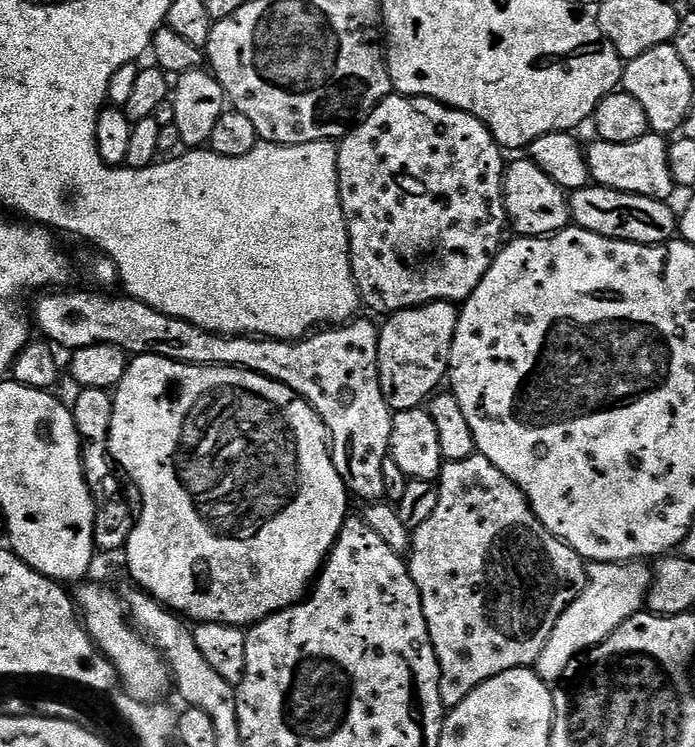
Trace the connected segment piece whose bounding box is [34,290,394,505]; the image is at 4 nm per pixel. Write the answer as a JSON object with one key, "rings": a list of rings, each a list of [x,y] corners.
{"rings":[[[48,290],[39,297],[40,300],[36,304],[36,320],[34,316],[34,324],[40,327],[40,332],[45,341],[51,342],[57,349],[68,348],[67,350],[75,350],[82,346],[98,346],[99,344],[109,344],[110,346],[118,346],[122,351],[132,356],[161,356],[162,358],[170,358],[174,362],[182,362],[183,364],[201,364],[207,368],[213,366],[223,366],[226,368],[245,368],[248,372],[257,372],[263,376],[268,376],[272,380],[282,382],[290,390],[294,390],[299,396],[303,396],[311,408],[322,418],[322,422],[328,427],[328,438],[332,449],[332,461],[334,462],[334,470],[338,470],[338,474],[342,478],[342,482],[348,487],[349,493],[353,497],[356,496],[360,500],[364,500],[365,505],[379,504],[386,497],[386,474],[384,473],[384,463],[390,458],[390,430],[392,429],[393,411],[388,407],[386,398],[382,394],[382,386],[380,385],[380,371],[378,370],[378,342],[380,341],[380,329],[374,323],[368,320],[353,319],[351,322],[343,326],[332,326],[327,330],[317,331],[315,334],[309,334],[302,340],[269,340],[267,338],[257,338],[255,336],[217,336],[213,333],[202,330],[198,326],[194,326],[185,320],[179,320],[173,316],[162,314],[158,310],[154,310],[150,306],[146,306],[141,300],[133,300],[127,294],[120,294],[115,300],[112,296],[103,296],[103,291],[98,292],[64,292],[68,290]]]}

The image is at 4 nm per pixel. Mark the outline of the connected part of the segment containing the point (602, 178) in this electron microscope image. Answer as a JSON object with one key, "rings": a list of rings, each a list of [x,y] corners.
{"rings":[[[649,134],[638,138],[638,142],[606,142],[593,139],[593,144],[587,145],[588,169],[592,180],[599,187],[613,188],[619,192],[629,192],[635,196],[645,196],[665,202],[673,198],[672,191],[677,191],[678,185],[672,181],[670,158],[668,157],[669,141],[660,134]]]}

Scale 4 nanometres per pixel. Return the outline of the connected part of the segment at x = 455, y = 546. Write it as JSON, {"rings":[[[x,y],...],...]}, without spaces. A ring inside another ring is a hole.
{"rings":[[[477,454],[462,462],[445,463],[440,470],[438,487],[440,490],[438,510],[434,510],[433,517],[412,532],[412,547],[407,553],[406,563],[408,573],[414,578],[414,586],[418,586],[430,642],[434,646],[436,657],[440,663],[442,702],[445,709],[451,710],[457,708],[475,688],[482,686],[482,682],[486,682],[506,670],[535,665],[536,659],[540,657],[550,638],[550,634],[554,634],[554,626],[558,622],[558,618],[562,618],[562,614],[580,596],[581,590],[586,586],[588,569],[585,561],[581,560],[580,555],[569,544],[563,544],[557,536],[550,534],[550,530],[546,530],[546,526],[542,526],[542,522],[538,522],[534,510],[528,504],[527,498],[524,497],[524,491],[514,482],[510,482],[510,478],[506,478],[506,474],[502,474],[502,470],[498,470],[484,456]]]}

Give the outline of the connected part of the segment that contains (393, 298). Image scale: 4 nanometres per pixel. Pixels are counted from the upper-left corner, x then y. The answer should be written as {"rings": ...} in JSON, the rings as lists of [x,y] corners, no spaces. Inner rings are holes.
{"rings":[[[389,94],[389,95],[388,95],[388,96],[387,96],[387,97],[386,97],[386,99],[385,99],[385,100],[384,100],[384,101],[383,101],[383,102],[382,102],[382,103],[380,103],[380,104],[379,104],[379,106],[377,106],[377,107],[376,107],[376,108],[375,108],[375,110],[374,110],[374,111],[372,111],[372,113],[371,113],[371,114],[369,114],[369,116],[368,116],[368,117],[367,117],[367,118],[365,118],[365,120],[363,120],[363,122],[361,122],[361,124],[360,124],[360,125],[359,125],[359,126],[358,126],[358,127],[356,127],[356,129],[355,129],[355,130],[353,130],[353,132],[351,132],[351,134],[350,134],[350,135],[349,135],[349,136],[346,136],[346,137],[344,137],[344,139],[343,139],[343,140],[341,140],[341,141],[339,141],[339,144],[338,144],[338,151],[337,151],[337,153],[336,153],[336,157],[337,157],[337,158],[338,158],[338,186],[339,186],[339,187],[340,187],[340,201],[341,201],[341,202],[342,202],[342,210],[343,210],[343,211],[344,211],[344,217],[345,217],[345,218],[346,218],[346,222],[347,222],[347,223],[348,223],[348,245],[349,245],[349,246],[350,246],[350,250],[351,250],[351,251],[352,251],[352,273],[353,273],[353,274],[354,274],[354,278],[355,278],[355,279],[356,279],[356,285],[357,285],[357,286],[358,286],[358,290],[359,290],[359,291],[360,291],[360,298],[361,298],[361,301],[362,301],[362,304],[363,304],[363,307],[364,307],[364,308],[365,308],[365,309],[367,309],[367,308],[373,308],[373,310],[374,310],[374,311],[376,311],[376,312],[384,312],[384,313],[383,313],[383,314],[391,314],[391,313],[393,313],[393,312],[401,312],[401,311],[402,311],[402,310],[406,310],[406,309],[407,309],[407,308],[417,308],[417,306],[419,306],[419,304],[433,304],[433,303],[434,303],[434,301],[435,301],[435,300],[447,300],[447,301],[449,301],[449,302],[463,302],[463,301],[465,301],[465,300],[467,300],[467,299],[468,299],[468,296],[469,296],[469,295],[470,295],[470,294],[471,294],[471,292],[473,292],[473,291],[474,291],[474,289],[475,289],[475,288],[476,288],[476,287],[477,287],[477,286],[478,286],[478,282],[482,282],[482,278],[483,278],[483,277],[484,277],[484,275],[485,275],[485,274],[486,274],[486,270],[490,270],[490,266],[491,266],[491,265],[492,265],[492,263],[493,263],[493,262],[494,262],[494,258],[495,258],[495,257],[496,257],[496,253],[497,253],[497,252],[499,252],[499,251],[500,251],[500,249],[501,249],[501,247],[502,247],[502,241],[503,241],[503,240],[504,240],[504,239],[505,239],[505,237],[504,237],[504,238],[503,238],[503,236],[504,236],[504,228],[505,228],[505,232],[506,232],[506,225],[507,225],[507,224],[508,224],[508,215],[507,215],[507,214],[506,214],[506,206],[505,206],[505,205],[504,205],[504,170],[505,170],[505,167],[506,167],[506,159],[505,159],[505,160],[504,160],[504,156],[503,156],[503,155],[504,155],[504,156],[505,156],[505,153],[504,153],[504,152],[503,152],[503,151],[502,151],[502,149],[501,149],[501,146],[500,146],[500,144],[499,144],[499,143],[498,143],[498,141],[497,141],[497,140],[495,140],[495,139],[494,139],[494,137],[493,137],[493,136],[492,136],[492,135],[491,135],[491,134],[490,134],[490,130],[489,130],[489,129],[488,129],[488,128],[487,128],[487,127],[486,127],[486,126],[485,126],[485,124],[484,124],[484,123],[482,123],[482,121],[481,121],[481,120],[479,120],[479,119],[478,119],[478,118],[474,118],[474,117],[473,117],[473,116],[471,116],[471,115],[470,115],[470,114],[466,114],[466,113],[465,113],[465,112],[459,112],[459,110],[457,110],[457,108],[448,108],[448,107],[447,107],[447,106],[446,106],[446,105],[445,105],[445,104],[439,104],[439,102],[437,102],[437,101],[436,101],[436,100],[431,100],[431,99],[430,99],[430,98],[426,98],[426,97],[425,97],[425,96],[402,96],[402,95],[399,95],[399,94]]]}

